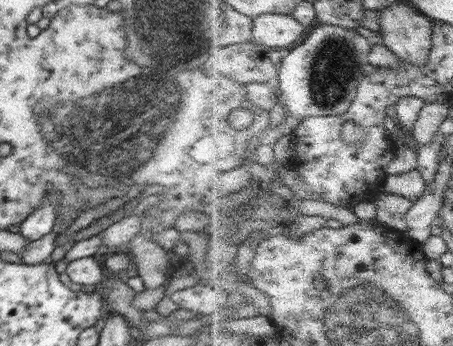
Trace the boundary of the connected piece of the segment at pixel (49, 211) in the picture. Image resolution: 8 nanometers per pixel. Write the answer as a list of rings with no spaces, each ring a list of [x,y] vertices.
[[[55,193],[45,196],[43,203],[32,212],[28,218],[19,224],[20,234],[28,241],[40,240],[52,231],[54,221],[56,221],[56,208],[58,208],[59,198]]]

